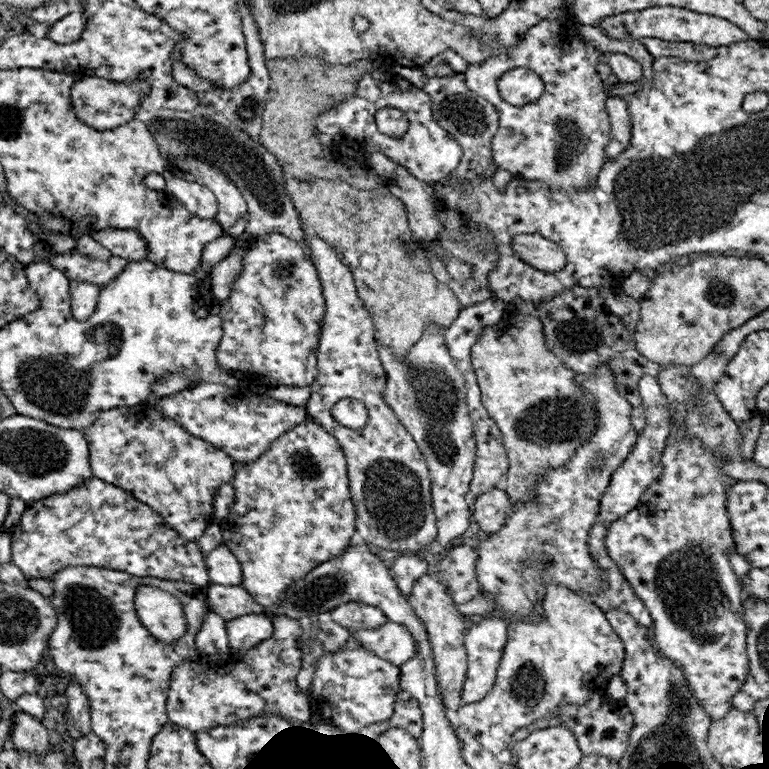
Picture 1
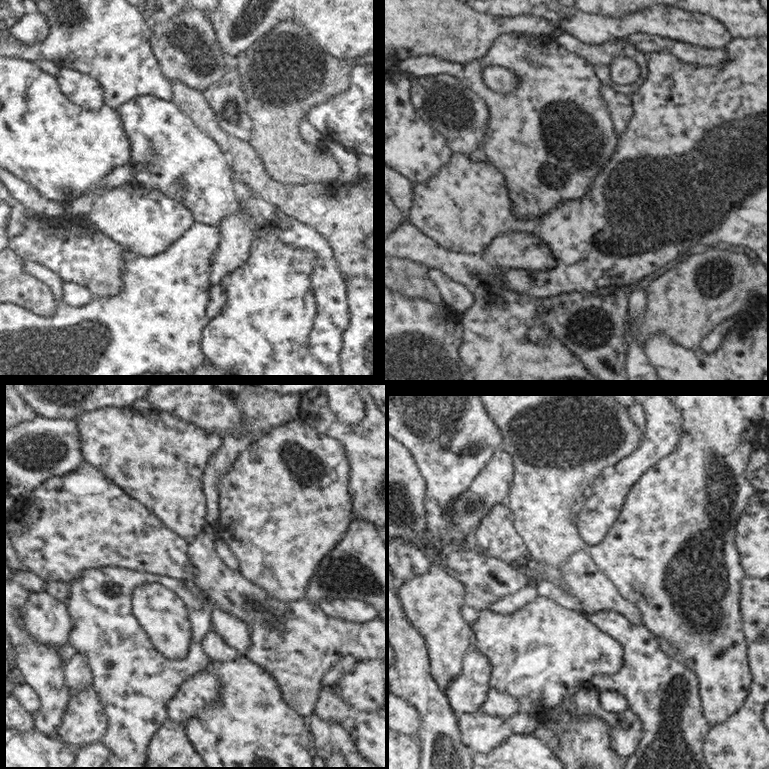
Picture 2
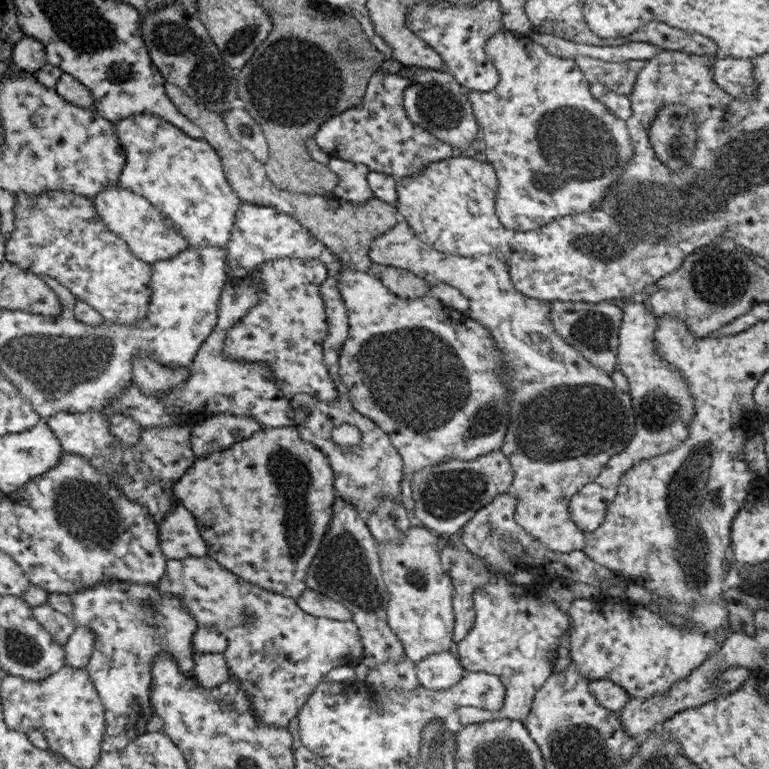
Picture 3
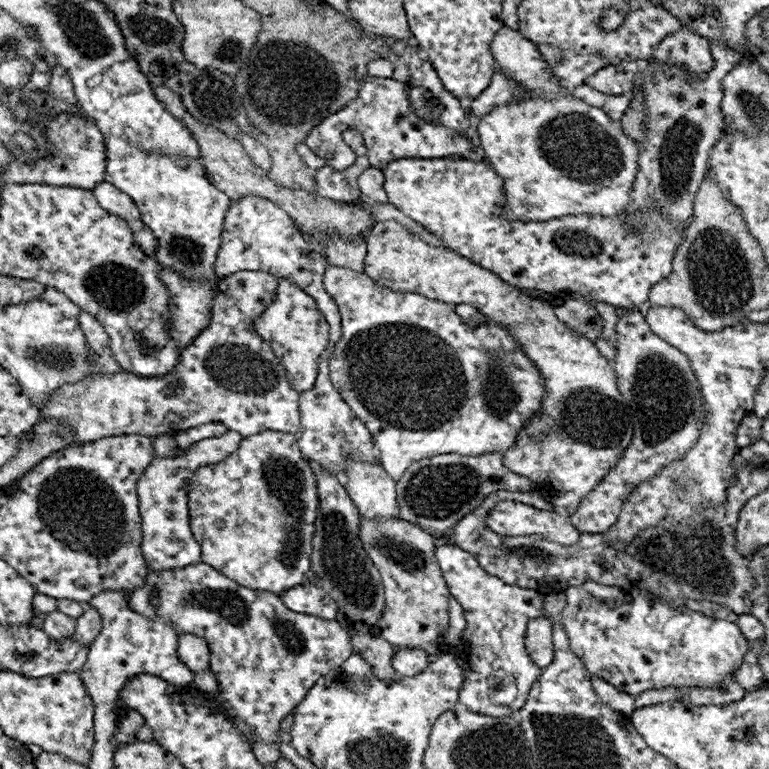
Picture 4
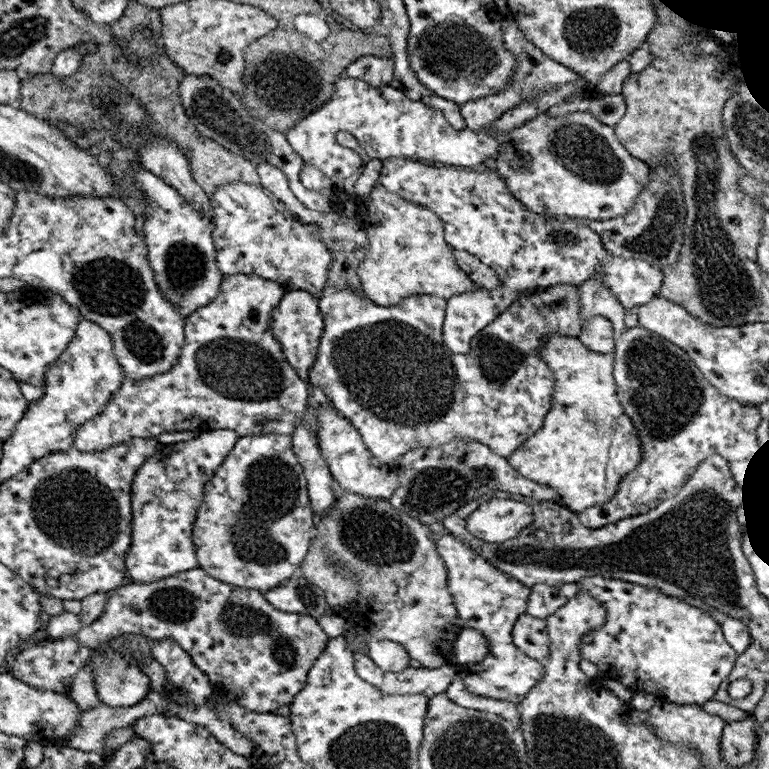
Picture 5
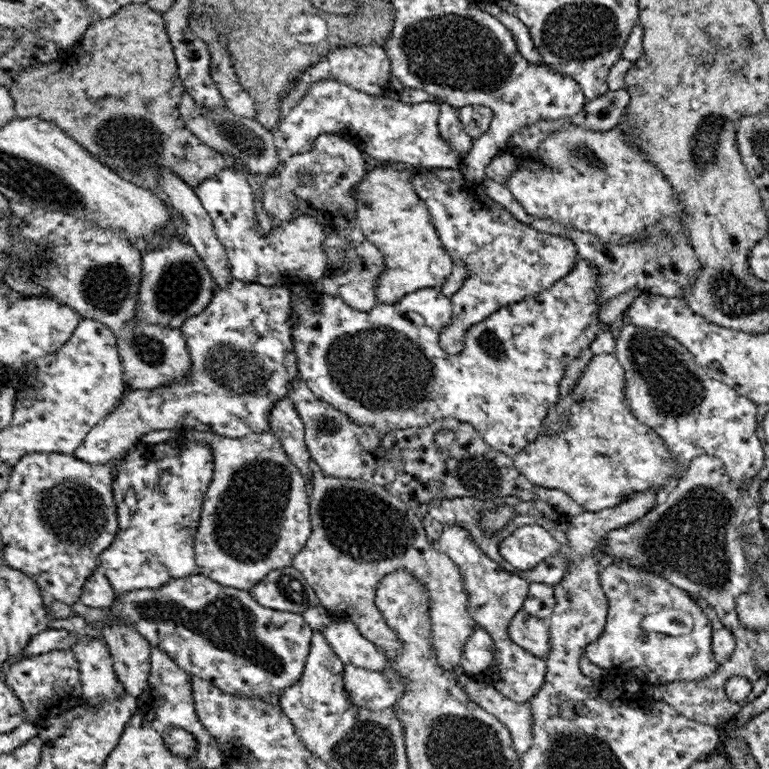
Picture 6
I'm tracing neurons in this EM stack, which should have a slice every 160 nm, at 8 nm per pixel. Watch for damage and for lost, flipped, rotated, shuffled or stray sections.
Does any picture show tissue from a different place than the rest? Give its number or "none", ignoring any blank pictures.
none

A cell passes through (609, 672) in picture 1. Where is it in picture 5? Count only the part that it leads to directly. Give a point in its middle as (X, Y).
(490, 601)

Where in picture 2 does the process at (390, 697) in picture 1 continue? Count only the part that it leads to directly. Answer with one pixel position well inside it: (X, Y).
(367, 688)

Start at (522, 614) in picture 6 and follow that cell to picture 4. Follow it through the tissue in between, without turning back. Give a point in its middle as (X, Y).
(540, 641)

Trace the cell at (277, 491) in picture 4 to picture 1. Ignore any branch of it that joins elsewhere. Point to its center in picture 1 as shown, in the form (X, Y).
(293, 509)

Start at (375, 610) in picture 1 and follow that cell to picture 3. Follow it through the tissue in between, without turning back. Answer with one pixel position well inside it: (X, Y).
(311, 602)

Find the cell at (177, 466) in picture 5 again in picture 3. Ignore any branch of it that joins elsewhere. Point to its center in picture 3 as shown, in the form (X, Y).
(180, 538)

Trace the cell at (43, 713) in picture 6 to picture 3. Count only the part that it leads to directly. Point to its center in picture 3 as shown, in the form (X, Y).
(8, 624)

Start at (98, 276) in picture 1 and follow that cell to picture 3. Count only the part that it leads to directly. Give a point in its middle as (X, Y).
(60, 234)

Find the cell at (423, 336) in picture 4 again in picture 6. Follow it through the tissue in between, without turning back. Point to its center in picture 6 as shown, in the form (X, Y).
(377, 366)

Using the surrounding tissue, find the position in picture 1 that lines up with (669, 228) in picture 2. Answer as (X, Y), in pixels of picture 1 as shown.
(671, 233)

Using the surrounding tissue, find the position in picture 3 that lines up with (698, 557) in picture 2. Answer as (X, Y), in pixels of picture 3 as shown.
(694, 546)

